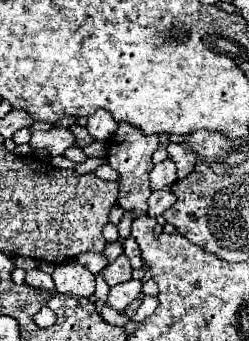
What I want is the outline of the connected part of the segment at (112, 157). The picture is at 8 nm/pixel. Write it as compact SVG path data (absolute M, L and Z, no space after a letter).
M121 122L115 136L109 140L109 166L119 172L119 198L117 204L123 210L133 210L135 216L147 214L147 198L151 194L149 190L149 172L153 170L151 156L159 146L159 136L143 136L135 126Z

